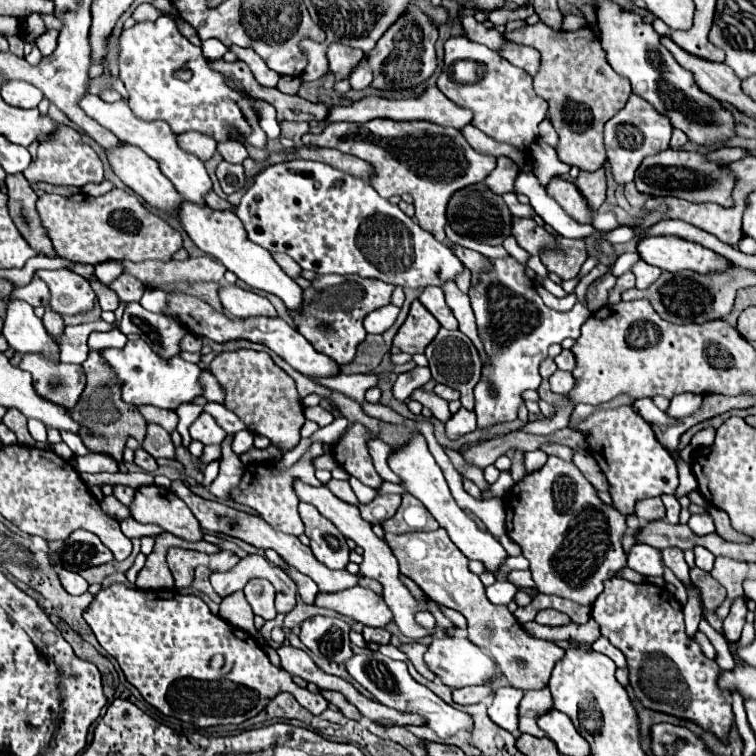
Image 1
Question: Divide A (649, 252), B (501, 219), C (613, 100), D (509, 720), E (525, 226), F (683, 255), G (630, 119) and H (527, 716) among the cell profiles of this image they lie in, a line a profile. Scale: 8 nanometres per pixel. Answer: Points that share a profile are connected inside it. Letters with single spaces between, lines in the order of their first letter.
A F
B
C
D
E
G
H

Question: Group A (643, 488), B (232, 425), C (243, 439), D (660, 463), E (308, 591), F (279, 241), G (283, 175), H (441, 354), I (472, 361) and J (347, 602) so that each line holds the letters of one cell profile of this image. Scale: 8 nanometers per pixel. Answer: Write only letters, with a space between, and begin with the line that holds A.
A D
B
C
E
F G
H I
J

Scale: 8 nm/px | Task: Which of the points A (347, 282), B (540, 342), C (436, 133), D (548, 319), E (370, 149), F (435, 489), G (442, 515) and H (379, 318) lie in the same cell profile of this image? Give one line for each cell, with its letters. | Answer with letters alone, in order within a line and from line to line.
A
B D
C E
F G
H

